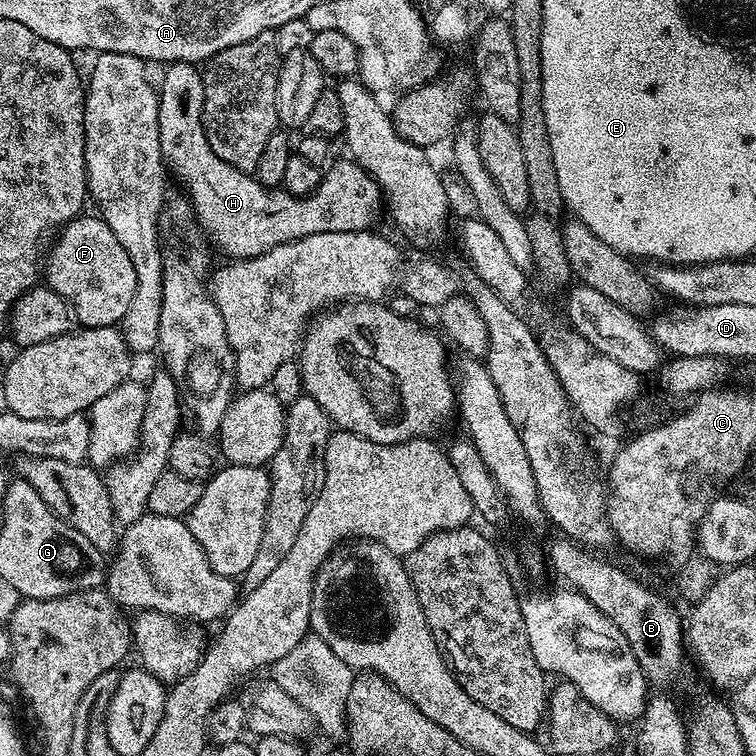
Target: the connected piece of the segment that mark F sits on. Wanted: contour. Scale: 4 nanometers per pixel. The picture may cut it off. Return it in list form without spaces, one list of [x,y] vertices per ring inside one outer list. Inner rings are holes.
[[[81,214],[64,225],[60,241],[49,256],[47,253],[42,276],[47,287],[74,306],[83,327],[111,328],[119,325],[130,306],[130,298],[134,298],[134,262],[130,262],[130,254],[122,250],[122,242],[114,238],[114,230],[110,230],[106,221],[99,215],[88,215]]]

